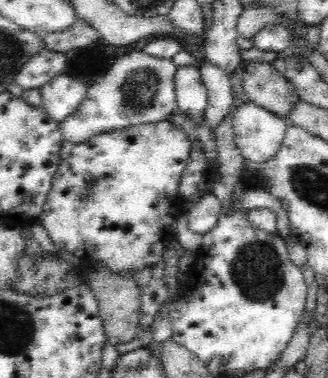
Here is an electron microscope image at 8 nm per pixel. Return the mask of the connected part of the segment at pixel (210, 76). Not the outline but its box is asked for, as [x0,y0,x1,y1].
[198,58,233,131]

